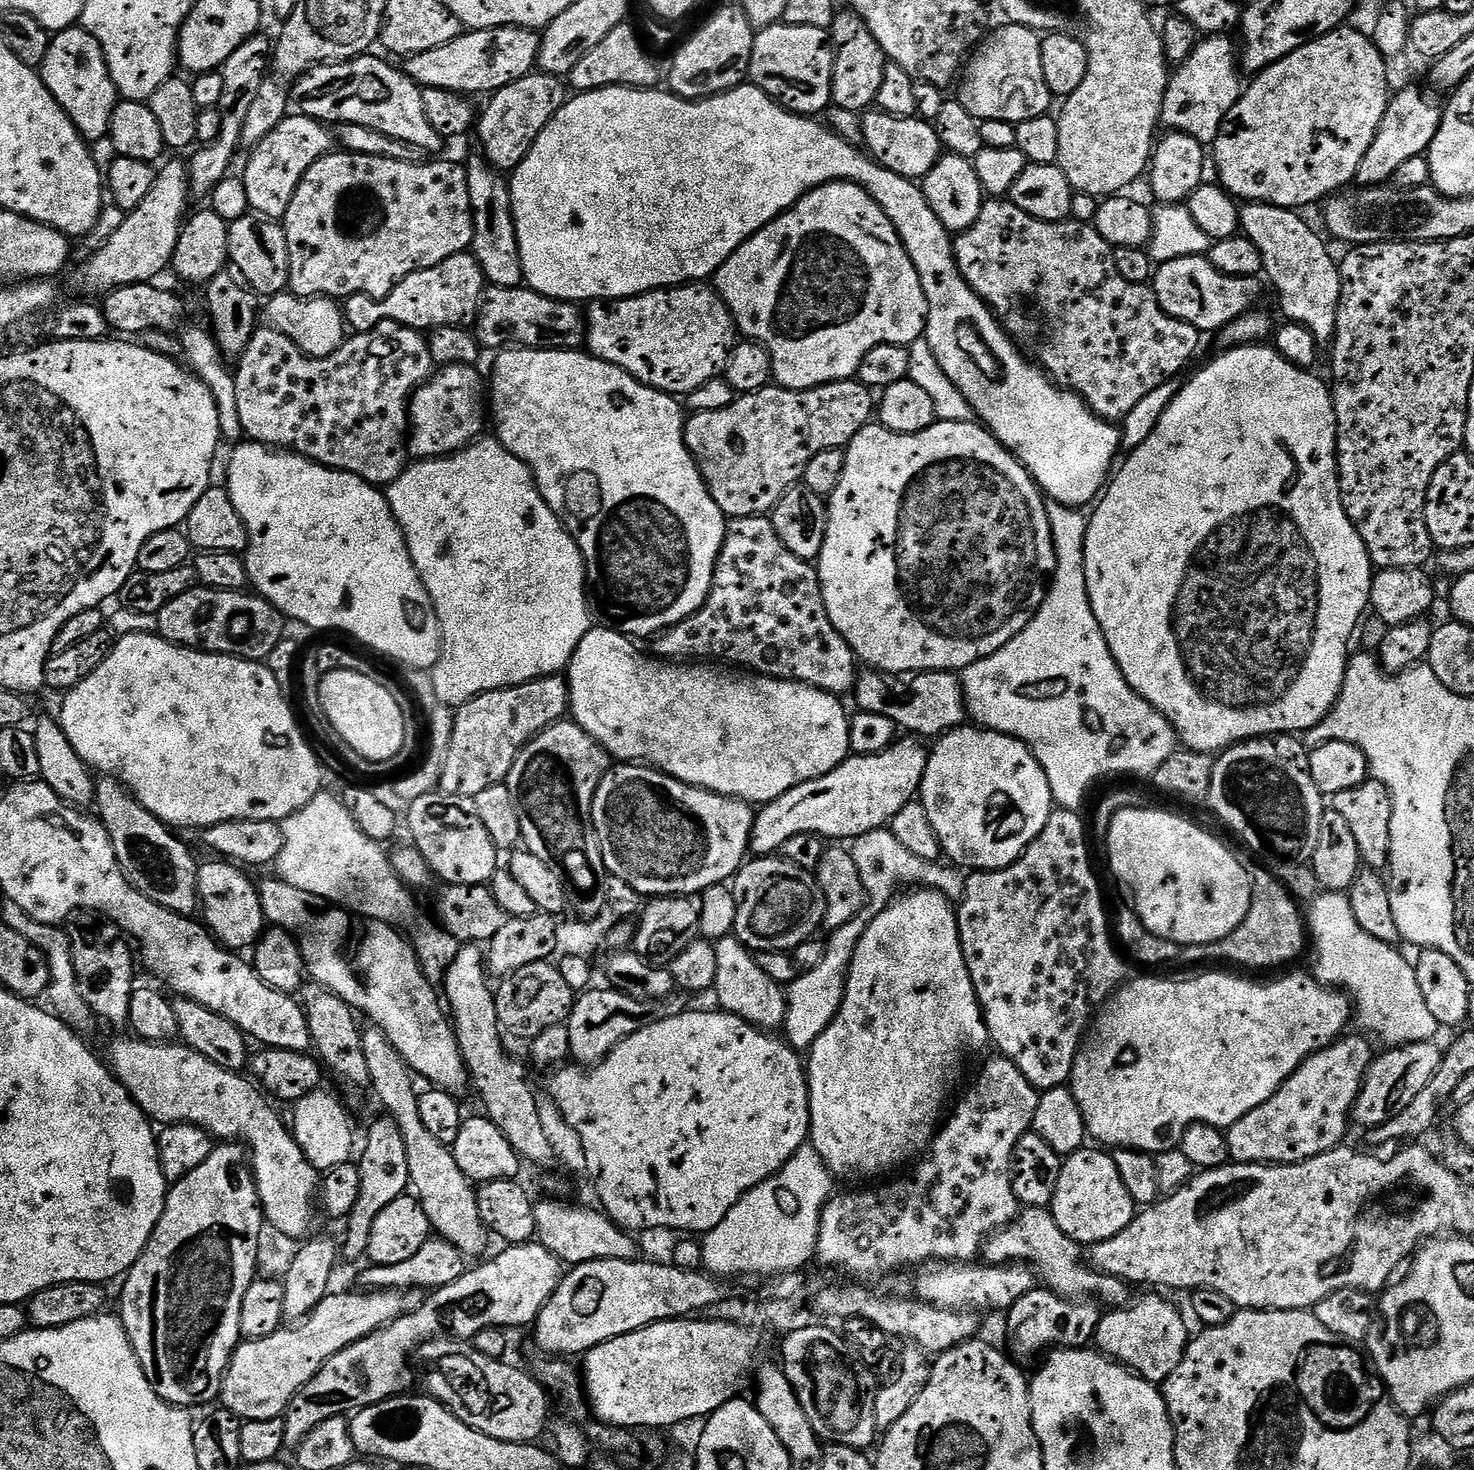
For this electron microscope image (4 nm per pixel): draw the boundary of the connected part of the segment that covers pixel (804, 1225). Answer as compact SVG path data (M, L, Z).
M811 1146L799 1148L796 1154L786 1162L781 1172L776 1173L766 1182L762 1182L754 1190L750 1190L739 1200L703 1237L704 1268L717 1278L728 1276L768 1276L795 1272L803 1269L803 1264L813 1263L816 1255L816 1243L820 1233L820 1215L833 1195L834 1177L828 1167L822 1162L818 1150Z

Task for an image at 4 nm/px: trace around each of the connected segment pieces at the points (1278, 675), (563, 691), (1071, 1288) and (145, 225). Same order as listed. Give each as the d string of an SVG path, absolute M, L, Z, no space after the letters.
M1247 344L1244 348L1229 348L1219 353L1217 360L1212 360L1192 381L1181 387L1179 394L1170 402L1166 414L1154 426L1154 434L1142 442L1142 446L1131 449L1127 453L1128 461L1119 465L1118 471L1111 477L1106 491L1099 497L1095 505L1096 513L1091 513L1088 521L1088 533L1086 534L1086 550L1084 551L1084 569L1086 570L1086 590L1090 598L1090 606L1094 610L1094 618L1110 646L1110 654L1114 654L1114 662L1122 670L1129 686L1141 696L1150 706L1157 710L1172 723L1172 729L1176 732L1179 743L1185 749L1194 752L1210 752L1219 754L1226 748L1233 748L1236 744L1242 744L1246 740L1258 740L1262 736L1279 736L1281 734L1304 734L1307 728L1315 729L1328 717L1328 711L1336 704L1340 697L1340 691L1346 678L1350 651L1348 643L1353 642L1370 608L1372 598L1372 577L1374 565L1358 530L1350 522L1350 518L1344 509L1344 503L1340 497L1340 478L1336 466L1336 411L1332 405L1332 393L1329 385L1323 384L1318 377L1312 376L1311 371L1294 366L1282 358L1282 354L1276 352L1275 347L1264 344Z
M560 674L544 676L541 680L531 680L525 684L490 690L486 694L475 696L456 712L454 738L450 738L450 754L446 754L446 766L442 770L439 791L475 798L489 786L505 783L520 751L539 732L546 730L556 721L565 719L568 711L568 681Z
M1024 1208L1008 1227L988 1237L983 1249L983 1263L990 1265L1023 1262L1031 1266L1047 1287L1065 1298L1080 1298L1083 1292L1093 1292L1104 1306L1124 1306L1129 1303L1129 1285L1105 1276L1080 1261L1081 1245L1067 1236L1058 1226L1048 1208Z
M183 159L172 160L164 169L161 167L157 171L154 186L150 186L150 194L146 194L146 202L127 213L116 233L87 257L89 260L80 268L81 286L88 292L107 294L115 288L155 281L155 276L162 275L164 271L167 273L189 211L188 200L190 173Z

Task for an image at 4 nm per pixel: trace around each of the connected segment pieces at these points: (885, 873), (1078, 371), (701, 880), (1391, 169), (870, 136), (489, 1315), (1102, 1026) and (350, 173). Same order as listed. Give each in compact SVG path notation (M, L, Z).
M879 828L865 836L857 836L851 841L850 851L854 858L854 866L858 866L858 874L862 874L865 897L871 903L873 900L878 906L877 909L888 908L897 893L905 886L935 888L953 902L958 902L964 897L966 876L959 867L949 866L944 862L914 858L914 854L910 854L910 850L906 850L906 846L902 846L902 842L898 842L898 838L894 838L894 834L888 828Z
M992 198L985 202L974 226L970 226L967 232L959 233L954 240L956 265L962 278L992 309L1005 332L1016 341L1016 347L1021 350L1027 349L1031 359L1043 368L1059 387L1081 396L1097 416L1109 422L1120 422L1126 414L1130 414L1130 410L1134 410L1134 406L1138 406L1138 402L1142 402L1142 398L1146 398L1146 394L1150 394L1150 390L1158 390L1158 386L1162 386L1167 380L1179 377L1179 372L1195 358L1196 351L1200 348L1202 334L1194 326L1163 312L1160 303L1156 301L1155 287L1126 282L1126 278L1118 274L1118 266L1114 266L1112 250L1112 245L1106 242L1106 238L1102 238L1102 234L1098 234L1098 230L1092 224L1082 224L1079 220L1071 218L1058 222L1039 220L1028 216L1026 210L1018 210L1016 204L1004 198Z
M620 762L609 767L608 773L602 778L602 782L594 794L594 802L592 803L592 831L594 840L600 843L601 861L599 860L599 863L606 869L608 876L617 876L622 879L643 898L658 896L695 897L697 894L703 894L710 886L731 881L736 873L740 871L746 857L749 855L752 831L756 822L757 813L754 811L753 805L743 800L735 800L732 796L720 796L716 792L707 792L704 788L693 788L691 784L684 784L682 781L673 778L673 776L667 776L665 772L651 766L641 766L636 762Z
M1420 86L1395 93L1389 99L1388 109L1378 126L1374 142L1370 142L1370 150L1366 150L1366 158L1362 158L1362 166L1358 166L1355 183L1360 186L1387 185L1395 177L1402 162L1425 155L1434 142L1434 134L1438 134L1441 115L1442 104L1434 97L1427 96Z
M869 110L863 113L860 121L863 147L867 155L886 170L894 170L894 174L902 174L902 178L923 181L925 176L934 170L942 155L940 139L935 127L929 121L916 116L889 116L879 110Z
M539 1242L513 1244L503 1250L505 1252L498 1253L493 1260L485 1259L480 1262L485 1264L477 1268L469 1267L462 1278L458 1278L458 1282L435 1289L421 1308L399 1316L393 1324L387 1324L374 1334L346 1346L346 1350L334 1354L334 1358L330 1358L322 1370L318 1370L318 1374L306 1382L306 1386L302 1386L302 1390L298 1390L298 1394L288 1404L284 1416L285 1449L296 1449L302 1438L306 1438L306 1434L310 1434L318 1422L326 1422L326 1418L352 1414L392 1396L405 1395L411 1389L408 1387L412 1384L412 1376L414 1380L410 1357L421 1344L443 1337L444 1328L449 1328L452 1331L449 1333L455 1339L468 1342L478 1334L478 1330L513 1330L523 1324L535 1325L538 1314L560 1285L560 1260Z
M1208 972L1205 976L1196 976L1193 980L1159 980L1156 977L1156 974L1148 974L1152 976L1144 976L1141 980L1132 980L1129 979L1127 983L1123 985L1109 999L1108 1003L1103 1005L1099 1009L1098 1015L1093 1019L1081 1045L1080 1049L1076 1051L1076 1057L1074 1058L1074 1066L1072 1067L1072 1078L1070 1081L1070 1087L1072 1093L1074 1094L1074 1098L1078 1102L1078 1106L1082 1110L1082 1118L1084 1119L1084 1124L1088 1127L1088 1136L1091 1139L1101 1140L1096 1141L1101 1145L1104 1144L1113 1144L1111 1147L1113 1149L1119 1150L1122 1148L1130 1148L1137 1152L1147 1152L1149 1154L1159 1154L1162 1152L1174 1151L1179 1149L1180 1144L1184 1140L1184 1132L1186 1129L1190 1127L1192 1124L1209 1124L1210 1126L1214 1126L1215 1128L1219 1128L1221 1130L1227 1130L1231 1128L1234 1122L1238 1122L1242 1119L1246 1114L1250 1114L1250 1110L1254 1110L1258 1106L1262 1106L1262 1102L1266 1102L1277 1092L1283 1084L1290 1079L1290 1077L1295 1074L1298 1070L1298 1066L1302 1066L1302 1062L1306 1062L1306 1058L1308 1056L1314 1055L1315 1052L1320 1052L1323 1048L1329 1048L1330 1045L1336 1040L1341 1039L1349 1031L1348 1023L1351 1020L1354 1020L1354 1004L1351 999L1347 995L1344 995L1341 991L1335 990L1333 988L1329 988L1327 984L1320 983L1319 980L1316 979L1315 975L1308 974L1308 976L1303 976L1302 973L1296 972L1293 976L1284 976L1281 980L1276 980L1273 984L1255 984L1252 980L1243 980L1240 976L1227 976L1224 972Z
M333 150L327 156L323 156L298 182L298 190L294 190L294 198L290 202L290 210L286 210L283 218L284 233L290 250L290 274L288 275L287 291L294 296L302 298L314 298L315 296L327 296L329 298L347 298L349 296L369 296L371 300L382 301L392 293L394 286L402 282L410 274L418 270L426 270L430 266L438 266L438 262L446 262L459 252L467 252L472 246L474 234L474 222L472 221L472 207L470 206L470 186L468 185L468 169L463 163L451 164L448 160L436 158L433 164L425 162L402 162L391 160L381 156L367 156L357 152L345 152Z

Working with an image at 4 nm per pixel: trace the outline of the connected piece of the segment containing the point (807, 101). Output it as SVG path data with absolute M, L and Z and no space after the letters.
M777 22L753 35L747 79L786 111L809 118L827 113L832 104L833 78L834 50L829 29Z

